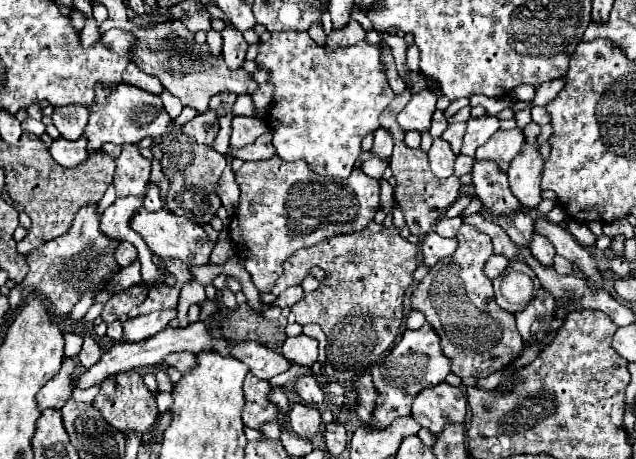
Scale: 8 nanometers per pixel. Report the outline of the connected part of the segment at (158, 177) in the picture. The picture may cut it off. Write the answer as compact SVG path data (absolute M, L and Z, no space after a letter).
M153 159L151 164L150 182L157 185L160 189L160 198L164 206L163 208L169 211L168 208L166 208L166 194L168 193L169 182L162 172L160 162L157 159Z

